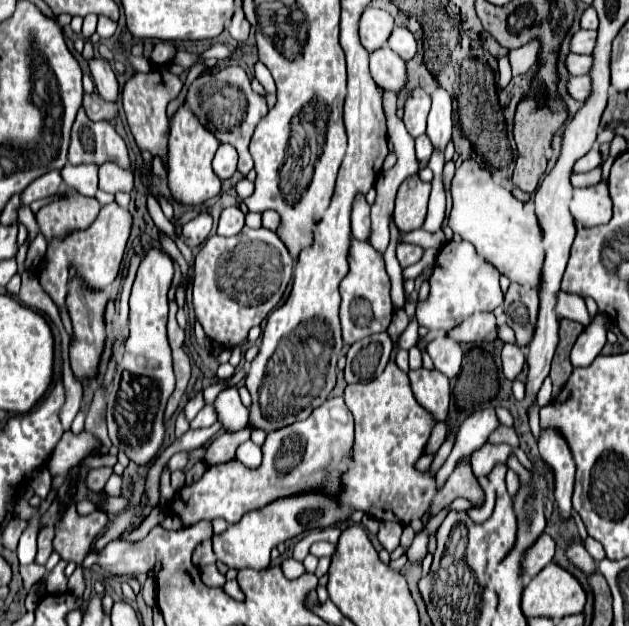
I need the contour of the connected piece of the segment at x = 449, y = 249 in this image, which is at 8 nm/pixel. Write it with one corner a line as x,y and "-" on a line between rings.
449,241
441,247
429,285
431,293
427,301
417,303
417,321
429,331
453,329
473,313
493,311
503,303
503,293
499,287
499,271
495,271
491,263
487,263
481,255
477,255
475,247
467,241

